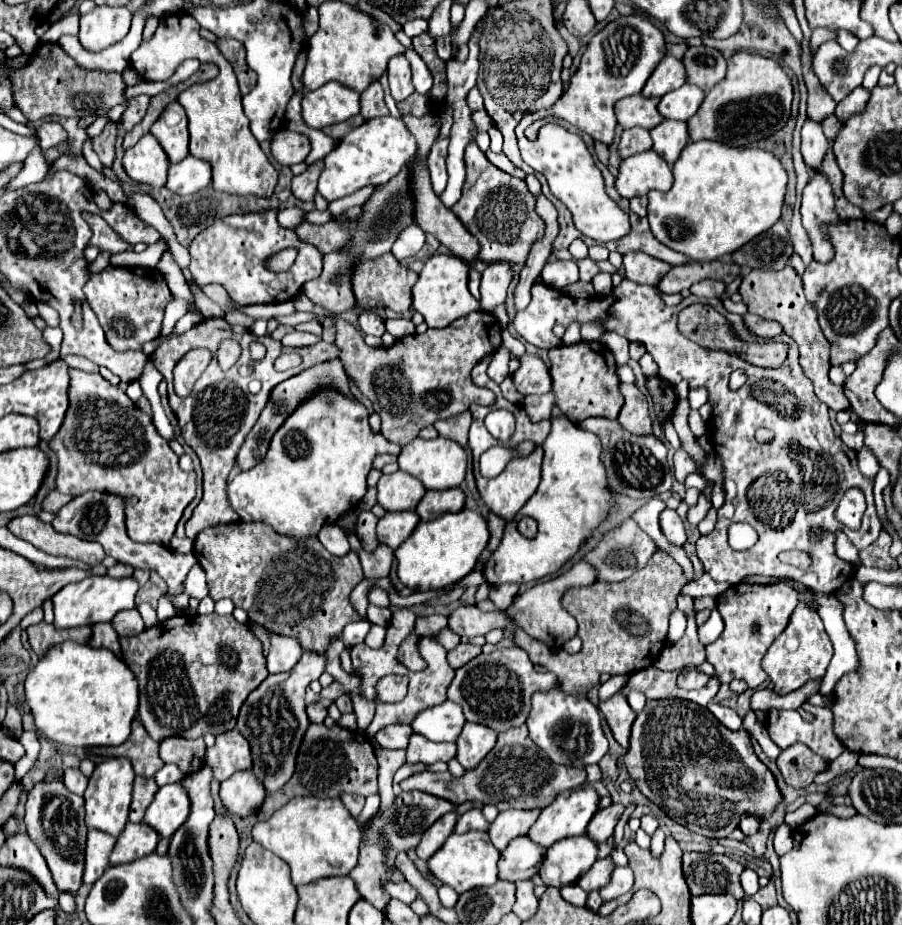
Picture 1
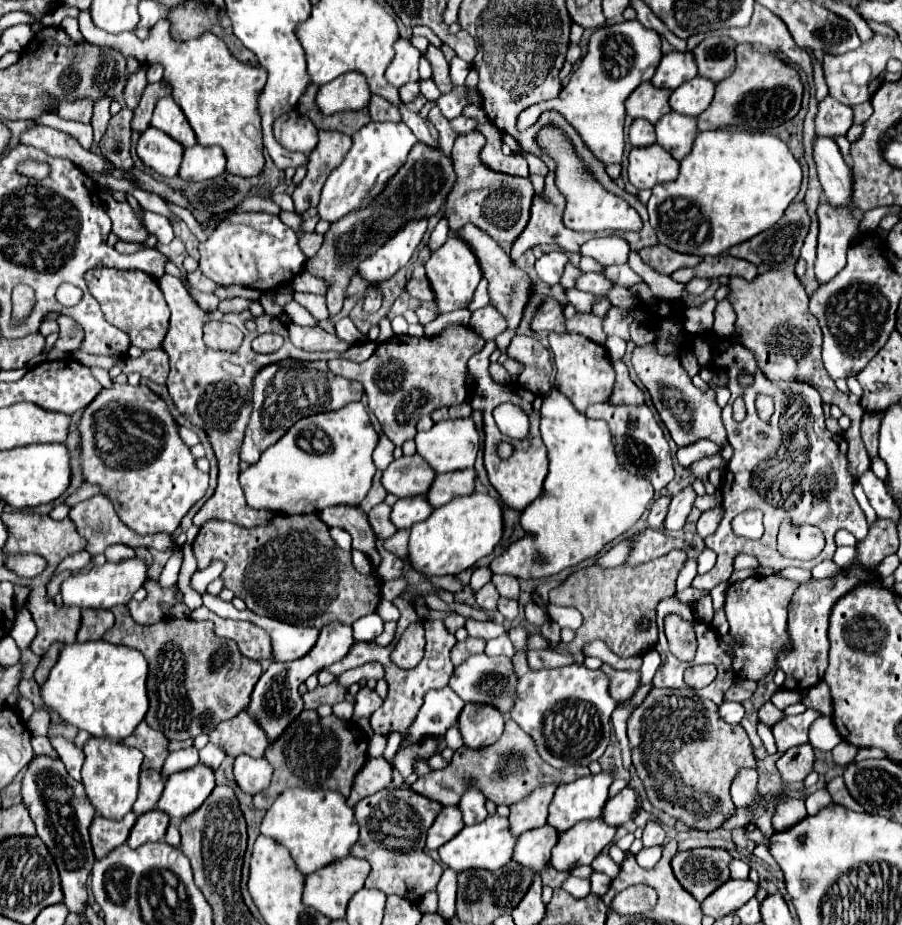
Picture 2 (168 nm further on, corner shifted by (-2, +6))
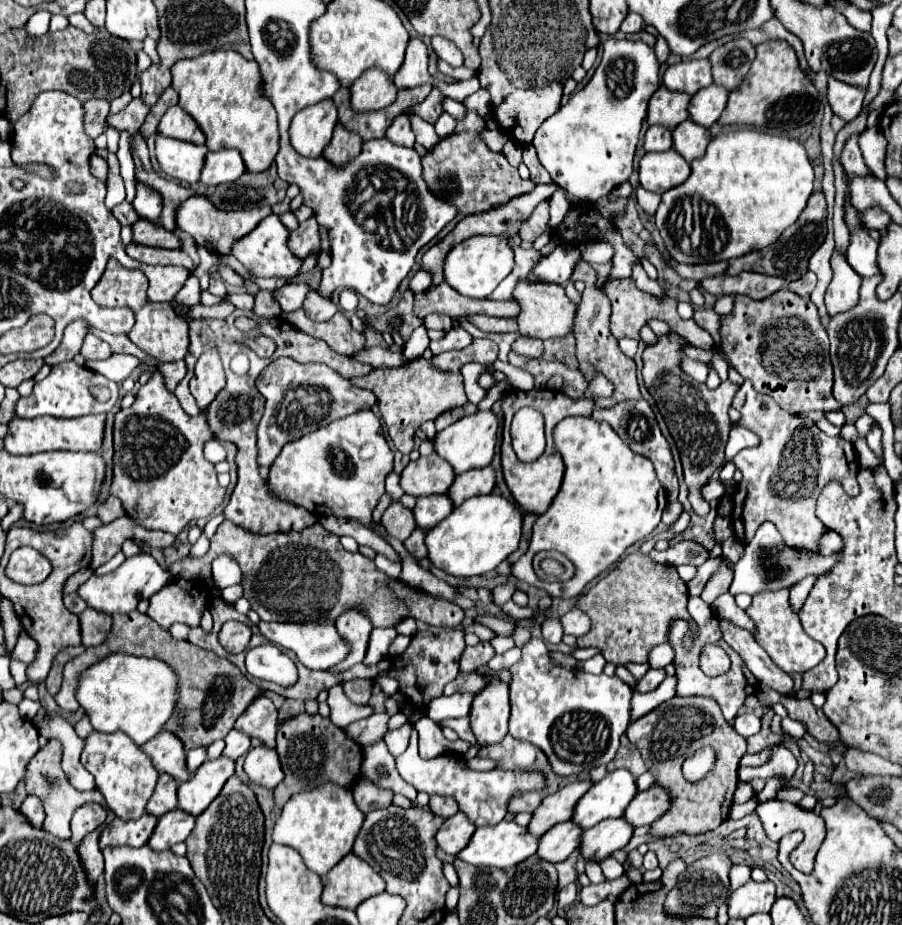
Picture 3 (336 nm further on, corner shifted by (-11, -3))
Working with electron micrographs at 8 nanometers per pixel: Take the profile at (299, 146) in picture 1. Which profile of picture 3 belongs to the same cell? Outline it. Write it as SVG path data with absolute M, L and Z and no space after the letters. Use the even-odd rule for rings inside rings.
M331 99L319 101L299 111L289 127L289 139L297 153L303 157L319 157L331 141L337 123L337 109Z

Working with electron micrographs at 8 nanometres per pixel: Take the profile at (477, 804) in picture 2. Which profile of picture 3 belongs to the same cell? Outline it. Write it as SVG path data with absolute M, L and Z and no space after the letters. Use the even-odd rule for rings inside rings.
M413 728L409 745L405 752L395 758L396 767L402 778L413 785L417 791L425 791L427 795L449 795L459 803L459 811L463 811L475 827L497 825L503 821L507 813L507 803L513 793L539 789L543 785L541 773L511 773L501 769L491 769L485 773L469 771L463 767L463 759L457 753L443 753L435 759L422 759L418 749L418 732Z

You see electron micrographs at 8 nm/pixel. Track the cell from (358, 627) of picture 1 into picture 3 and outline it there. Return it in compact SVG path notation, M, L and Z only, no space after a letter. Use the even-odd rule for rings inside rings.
M385 627L385 629L373 629L371 637L369 637L369 649L365 655L365 665L373 665L381 659L387 657L387 647L391 645L391 641L395 639L397 631L393 627Z

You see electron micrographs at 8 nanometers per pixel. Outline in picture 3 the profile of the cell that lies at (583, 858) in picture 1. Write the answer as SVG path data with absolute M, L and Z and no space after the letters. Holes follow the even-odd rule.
M607 819L583 831L577 849L585 861L601 863L617 849L623 849L629 843L631 835L633 827L625 819Z

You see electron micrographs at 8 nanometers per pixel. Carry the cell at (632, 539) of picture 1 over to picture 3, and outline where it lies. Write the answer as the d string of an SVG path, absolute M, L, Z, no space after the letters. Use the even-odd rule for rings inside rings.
M679 541L671 545L665 551L653 551L651 553L653 561L659 561L663 565L703 565L703 561L709 559L709 551L703 549L695 541Z

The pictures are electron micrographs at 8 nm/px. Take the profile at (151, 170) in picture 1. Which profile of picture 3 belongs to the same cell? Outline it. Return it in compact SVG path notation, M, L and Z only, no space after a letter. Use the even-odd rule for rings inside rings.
M157 135L155 139L155 155L161 171L189 185L199 181L205 153L207 153L205 145L193 145L161 135Z

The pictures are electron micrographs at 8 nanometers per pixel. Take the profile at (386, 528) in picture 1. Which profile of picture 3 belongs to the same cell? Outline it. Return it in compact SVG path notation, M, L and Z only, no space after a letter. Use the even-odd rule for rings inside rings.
M429 495L429 497L417 499L413 515L415 515L417 527L423 531L429 531L435 525L439 525L451 511L453 511L453 503L447 495Z

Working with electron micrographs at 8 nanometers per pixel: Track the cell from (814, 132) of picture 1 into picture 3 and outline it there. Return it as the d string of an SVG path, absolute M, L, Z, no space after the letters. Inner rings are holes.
M851 191L845 193L845 223L851 241L847 247L847 261L861 277L871 277L879 273L879 265L877 265L879 243L869 237L867 227L859 221L859 211L851 205L849 199L851 199Z

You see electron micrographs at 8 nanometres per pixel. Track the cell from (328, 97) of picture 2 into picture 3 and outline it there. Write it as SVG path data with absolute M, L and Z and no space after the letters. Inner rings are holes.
M373 67L351 85L351 109L353 113L377 111L391 105L395 95L397 87L387 77L387 73Z

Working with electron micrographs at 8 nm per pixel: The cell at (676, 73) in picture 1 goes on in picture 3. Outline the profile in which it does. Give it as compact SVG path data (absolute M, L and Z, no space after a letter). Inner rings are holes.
M691 59L671 65L663 75L663 85L671 91L683 91L693 95L695 91L711 85L711 65L709 59Z

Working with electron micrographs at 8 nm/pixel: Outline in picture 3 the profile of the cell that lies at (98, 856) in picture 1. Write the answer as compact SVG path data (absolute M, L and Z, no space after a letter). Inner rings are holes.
M143 815L137 821L121 821L121 819L113 819L101 833L99 839L99 847L121 847L121 845L129 845L129 847L141 847L147 843L147 839L151 837L153 829L157 825L157 817L151 815Z

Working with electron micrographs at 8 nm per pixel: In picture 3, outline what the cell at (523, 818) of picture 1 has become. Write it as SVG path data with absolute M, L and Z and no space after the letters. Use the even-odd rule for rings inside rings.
M575 781L575 783L559 789L557 793L547 795L531 817L531 823L527 827L529 833L535 833L535 837L541 837L553 825L569 821L573 815L575 803L587 793L587 789L591 785L593 785L593 781Z

